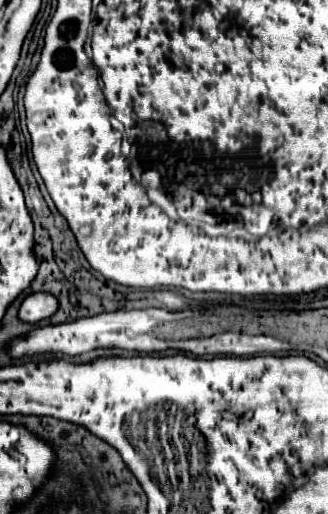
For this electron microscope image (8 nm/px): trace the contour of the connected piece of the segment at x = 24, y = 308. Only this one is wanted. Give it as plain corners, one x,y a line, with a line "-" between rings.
32,292
22,300
22,304
18,308
18,318
22,322
34,324
34,322
40,322
40,320
52,316
56,312
56,308
58,308
58,302
52,294

